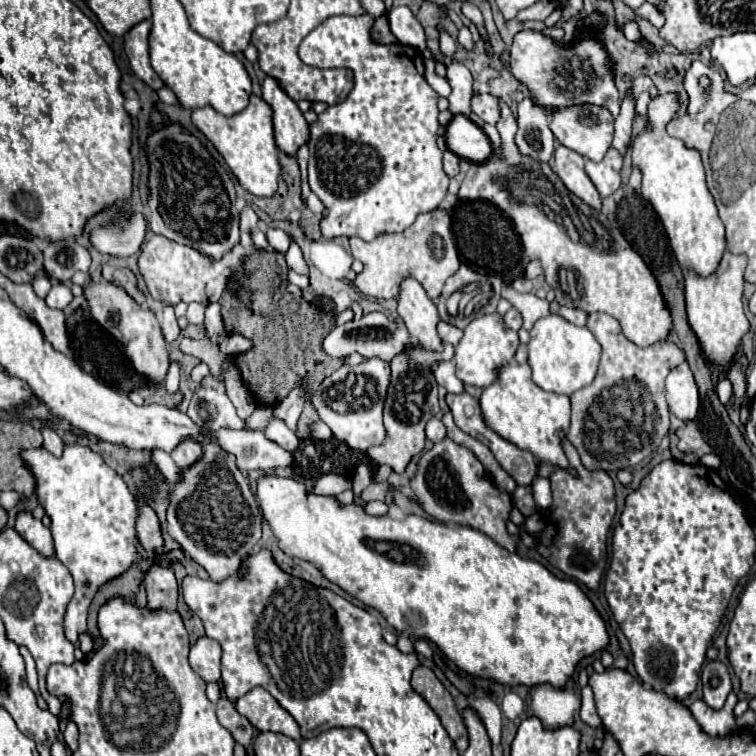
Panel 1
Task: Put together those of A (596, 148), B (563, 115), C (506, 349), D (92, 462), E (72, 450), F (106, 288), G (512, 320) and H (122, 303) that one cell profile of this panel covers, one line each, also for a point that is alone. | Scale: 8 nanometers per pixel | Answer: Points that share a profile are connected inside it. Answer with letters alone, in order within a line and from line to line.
A B
C
D E
F H
G

